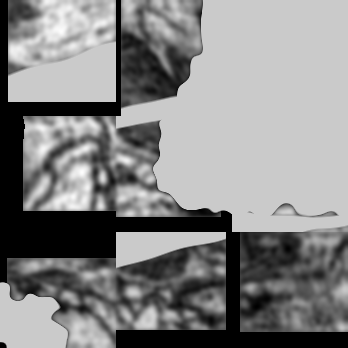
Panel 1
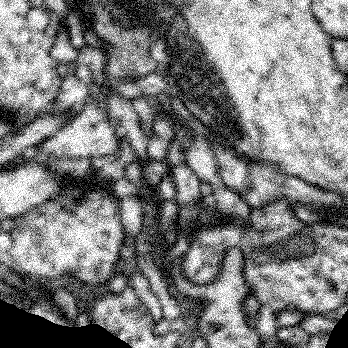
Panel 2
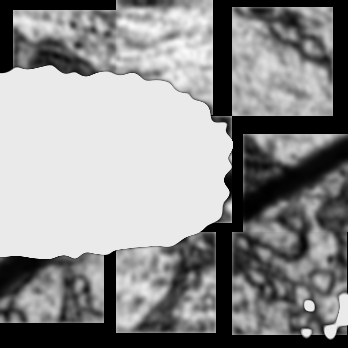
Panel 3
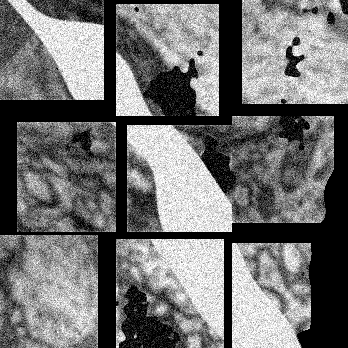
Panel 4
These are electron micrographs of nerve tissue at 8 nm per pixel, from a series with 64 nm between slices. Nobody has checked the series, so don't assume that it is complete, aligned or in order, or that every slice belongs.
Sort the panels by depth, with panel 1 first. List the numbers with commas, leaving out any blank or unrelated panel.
1, 4, 3, 2

